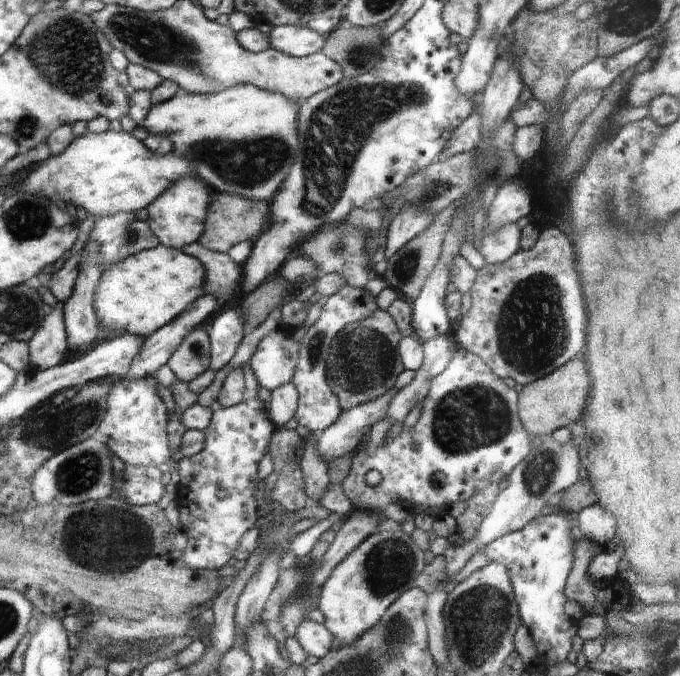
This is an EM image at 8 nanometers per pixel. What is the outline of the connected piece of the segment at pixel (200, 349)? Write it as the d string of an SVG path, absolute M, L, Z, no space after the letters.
M202 326L192 330L180 348L170 356L167 365L180 381L189 383L209 369L210 339L208 331Z

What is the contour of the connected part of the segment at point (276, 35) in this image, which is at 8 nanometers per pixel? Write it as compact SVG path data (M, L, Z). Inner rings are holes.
M274 26L269 37L270 49L293 57L319 53L325 43L325 37L306 26Z

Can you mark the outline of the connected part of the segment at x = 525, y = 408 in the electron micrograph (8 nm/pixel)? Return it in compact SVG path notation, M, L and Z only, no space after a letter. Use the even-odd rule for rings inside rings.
M572 360L566 366L554 370L544 378L524 385L518 397L518 418L532 436L548 438L554 430L562 426L571 427L582 419L582 410L588 398L590 378L582 360Z

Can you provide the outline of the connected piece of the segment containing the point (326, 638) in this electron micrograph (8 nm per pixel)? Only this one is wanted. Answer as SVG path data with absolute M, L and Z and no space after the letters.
M310 617L304 618L296 632L294 638L298 640L300 646L307 655L322 658L331 651L334 637L331 632L322 623L316 623Z

